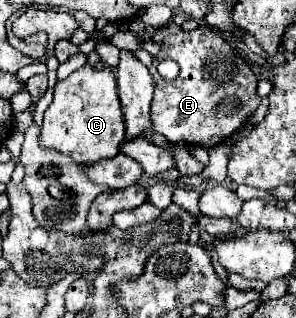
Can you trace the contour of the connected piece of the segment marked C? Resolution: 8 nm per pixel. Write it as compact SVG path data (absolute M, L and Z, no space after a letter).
M86 64L72 72L68 78L58 80L54 88L54 100L44 112L40 146L54 148L68 154L76 162L98 162L112 158L120 152L120 142L124 142L124 118L118 100L116 78L110 68L96 70Z

